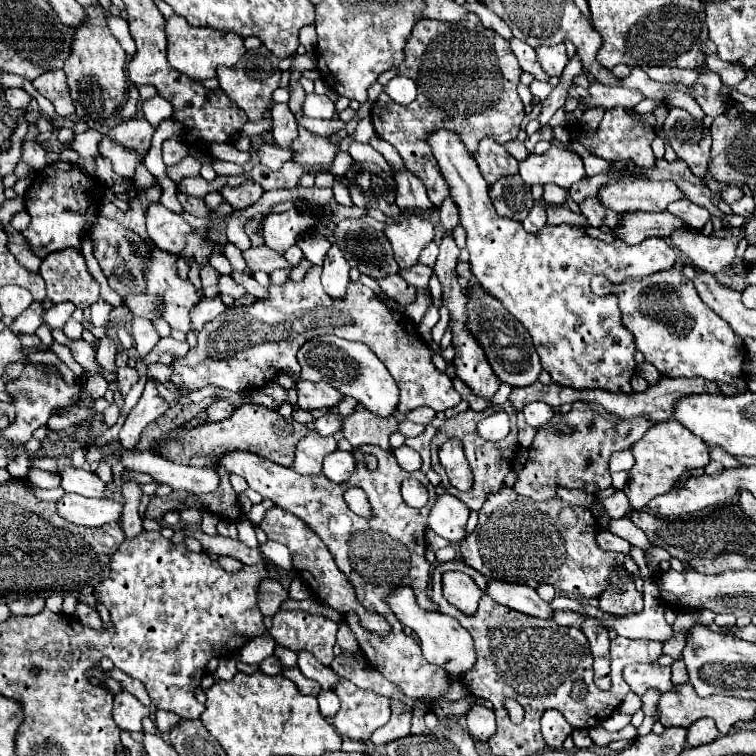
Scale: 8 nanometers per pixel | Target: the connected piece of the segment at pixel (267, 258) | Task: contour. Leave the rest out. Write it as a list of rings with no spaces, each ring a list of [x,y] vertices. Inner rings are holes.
[[[267,245],[249,247],[247,251],[243,251],[243,257],[251,271],[271,273],[275,269],[293,269],[293,265],[285,259],[285,255],[279,255],[279,251],[273,251]]]

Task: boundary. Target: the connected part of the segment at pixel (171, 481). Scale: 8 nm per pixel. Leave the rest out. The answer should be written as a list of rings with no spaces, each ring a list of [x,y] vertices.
[[[119,451],[115,457],[125,465],[125,469],[141,471],[153,477],[155,483],[165,483],[173,489],[209,493],[219,487],[219,477],[213,469],[205,467],[187,467],[171,463],[151,451]]]

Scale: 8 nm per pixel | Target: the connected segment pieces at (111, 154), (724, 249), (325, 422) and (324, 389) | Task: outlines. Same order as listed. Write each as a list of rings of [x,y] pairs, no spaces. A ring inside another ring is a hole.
[[[109,133],[105,135],[99,144],[100,155],[109,159],[113,163],[113,171],[121,177],[133,177],[135,167],[139,163],[137,155],[127,151],[123,145],[115,145],[113,141],[109,141]]]
[[[675,231],[671,241],[677,247],[677,251],[683,253],[685,257],[689,257],[689,261],[699,271],[731,273],[729,265],[731,265],[733,257],[735,257],[735,249],[737,249],[737,245],[733,241],[709,237],[699,231]]]
[[[327,411],[323,417],[319,417],[317,421],[315,421],[315,431],[319,433],[319,435],[323,435],[323,437],[327,437],[327,435],[335,435],[337,431],[341,431],[343,429],[343,419],[345,417],[341,417],[339,413],[335,413],[335,411]]]
[[[297,381],[297,405],[305,411],[315,411],[315,409],[331,409],[335,405],[339,405],[339,401],[343,399],[343,395],[339,395],[339,391],[335,391],[335,387],[331,387],[329,383],[317,381]]]

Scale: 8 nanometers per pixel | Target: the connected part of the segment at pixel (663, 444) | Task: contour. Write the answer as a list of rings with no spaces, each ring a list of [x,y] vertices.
[[[663,421],[653,425],[635,447],[631,447],[631,453],[635,457],[635,465],[629,471],[627,485],[625,485],[625,495],[629,497],[631,511],[643,509],[653,497],[667,493],[671,485],[685,473],[697,467],[705,467],[709,463],[709,451],[703,445],[701,439],[691,435],[679,421]]]

